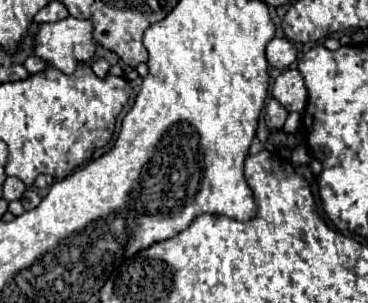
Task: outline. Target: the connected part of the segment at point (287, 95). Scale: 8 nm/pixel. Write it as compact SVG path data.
M296 68L284 70L272 88L272 96L288 110L288 112L302 112L306 108L308 92L304 80Z

